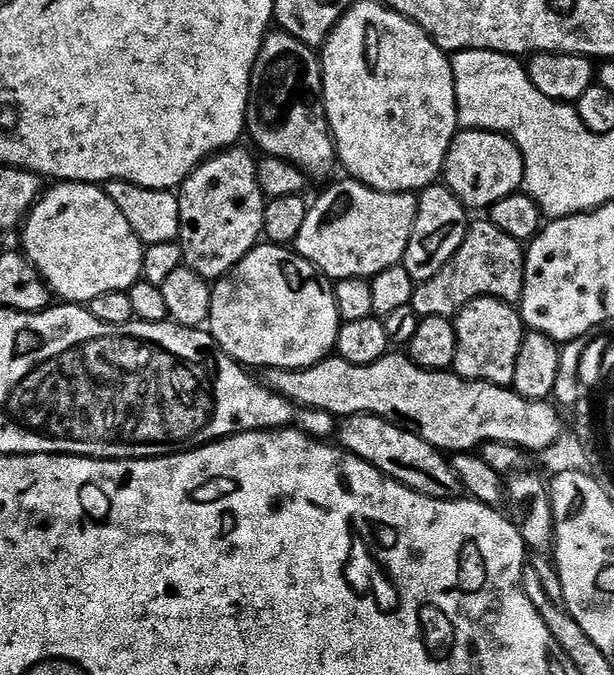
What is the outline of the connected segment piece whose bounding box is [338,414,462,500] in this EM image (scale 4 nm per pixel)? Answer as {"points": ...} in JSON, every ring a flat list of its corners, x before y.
{"points":[[357,414,343,417,338,424,338,436,339,432,340,440,338,440,338,444,344,451,370,462,383,476,387,476,389,480,397,480,410,490,414,490,418,495,438,498,439,500,455,500,461,495,462,485,451,459,440,449,430,446,430,442,426,442,416,431,409,430,407,427,391,420,384,420,381,416,361,416]]}

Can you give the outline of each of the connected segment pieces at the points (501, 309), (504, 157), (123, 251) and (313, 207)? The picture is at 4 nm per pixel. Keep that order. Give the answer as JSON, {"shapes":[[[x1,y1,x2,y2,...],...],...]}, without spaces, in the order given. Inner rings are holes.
{"shapes":[[[489,296,470,302,454,317,458,350,454,371,464,380,481,384,497,384,507,388,514,382,514,366,518,350,526,335,526,325,519,311]],[[460,130,457,131,455,138,452,140,450,150,446,154,442,180,448,189,464,203,465,208,469,210,475,210,475,208,487,210,492,207,494,202,498,202,502,198,521,191,524,183,522,154,518,150,518,146,515,142,507,136,503,136,500,132]],[[60,182,52,189,45,191,36,205,28,213,23,225,23,255,29,264,36,269,41,280,53,293,60,295,61,301,86,306,98,294,127,292,144,275,145,245,134,234,130,222,126,222,122,210,110,202,103,187,94,184,74,184]],[[343,179,330,185,316,201,311,201,306,222,302,222,302,230,298,230,298,238,294,245,294,251,298,255,309,260,332,282,359,276,371,278,382,274,382,270,397,267,406,254,406,246,410,242,416,217,417,197,413,193,379,192,360,180]]]}

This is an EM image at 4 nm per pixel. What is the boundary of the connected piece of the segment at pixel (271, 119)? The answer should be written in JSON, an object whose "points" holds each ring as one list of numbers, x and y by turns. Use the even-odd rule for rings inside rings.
{"points":[[283,30,269,31,264,37,264,45,260,48,258,58,252,71,252,85,248,95,248,119,246,132,258,147,264,151,265,157,273,156,285,160,301,168,308,178,328,176,332,167,337,167,336,141,332,138,332,130,328,126,328,115,324,109,322,95,322,60,317,49,309,44,298,42,296,38]]}

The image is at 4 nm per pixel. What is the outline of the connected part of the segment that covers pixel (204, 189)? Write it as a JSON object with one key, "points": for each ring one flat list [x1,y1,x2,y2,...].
{"points":[[241,146,225,148,223,152,208,157,199,164,178,189,180,197,180,239,184,252,183,267,194,270,209,282,221,280,246,254,261,243,264,234,264,205,266,197,260,189,258,160]]}

